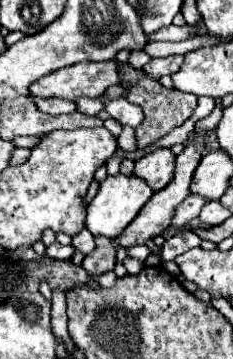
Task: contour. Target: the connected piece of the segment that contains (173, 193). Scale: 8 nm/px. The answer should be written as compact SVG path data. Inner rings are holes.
M199 141L199 143L191 143L191 145L185 145L185 149L183 149L183 153L179 153L177 155L177 167L175 167L175 177L173 177L173 181L165 187L165 189L161 189L161 191L157 191L149 201L147 201L147 205L143 207L143 211L139 211L139 217L135 217L135 221L131 221L131 225L127 225L127 229L113 241L115 243L115 247L117 245L123 245L125 249L127 247L131 247L131 245L145 245L149 239L153 239L155 235L161 235L169 225L171 225L171 217L175 217L175 209L177 209L177 205L185 199L185 197L189 197L189 185L191 185L191 177L193 177L193 171L197 169L197 165L199 165L199 161L201 161L201 153L203 153L203 149L205 149L205 145Z

